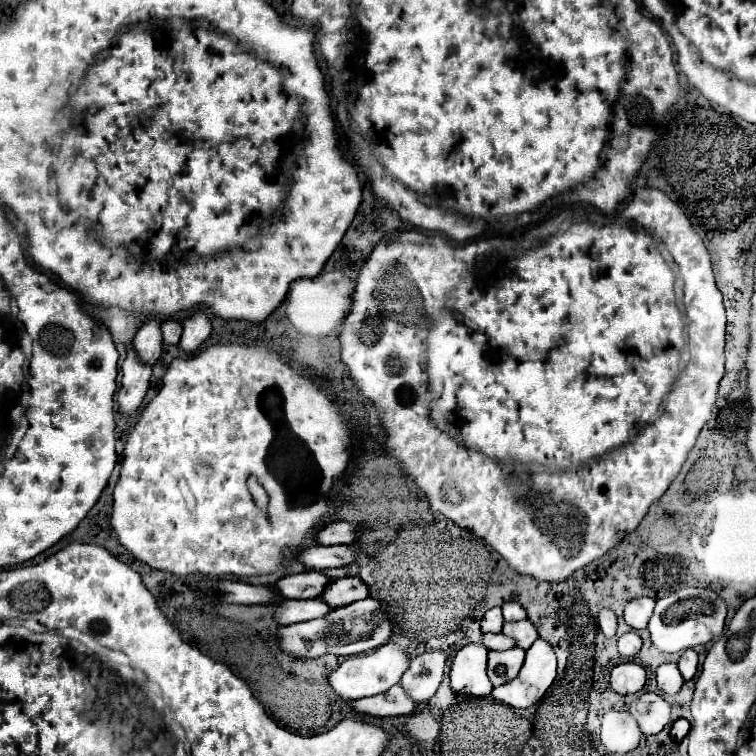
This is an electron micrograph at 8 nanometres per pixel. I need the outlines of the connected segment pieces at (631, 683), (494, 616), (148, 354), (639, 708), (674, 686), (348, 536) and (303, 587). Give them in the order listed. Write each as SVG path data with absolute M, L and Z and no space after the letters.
M621 663L611 669L611 687L619 695L635 695L645 685L645 669L639 663Z
M493 607L485 613L485 617L481 619L481 631L483 633L499 633L503 627L503 615L501 615L501 607Z
M149 319L145 325L141 325L135 339L133 339L133 345L135 345L135 351L137 351L139 359L147 365L153 365L159 359L161 347L163 347L161 321Z
M641 693L629 707L645 735L657 735L671 721L671 705L657 693Z
M667 663L659 665L657 671L655 671L655 675L657 675L659 689L663 693L667 693L667 695L675 695L681 689L681 685L683 685L683 677L681 677L681 673L679 673L679 669L677 669L675 663L671 663L671 665L667 665Z
M347 521L329 523L323 531L319 531L319 545L351 545L357 539L357 527Z
M305 571L279 579L275 587L279 589L279 593L283 593L285 599L315 599L323 595L329 583L331 579L321 571Z

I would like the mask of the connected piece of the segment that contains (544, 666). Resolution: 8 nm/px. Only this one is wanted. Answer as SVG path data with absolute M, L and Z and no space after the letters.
M537 639L527 649L525 663L523 663L519 675L515 679L495 687L491 695L497 701L501 701L509 707L515 707L515 709L533 707L535 703L541 701L545 691L555 681L555 669L557 669L557 661L555 661L553 647L547 641Z

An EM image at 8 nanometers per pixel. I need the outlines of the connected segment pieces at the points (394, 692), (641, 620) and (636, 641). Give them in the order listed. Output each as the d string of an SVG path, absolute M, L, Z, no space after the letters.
M395 685L381 695L373 695L373 697L351 703L355 713L365 713L365 715L373 715L373 717L411 715L411 713L415 713L417 705L419 703L415 703L415 699L401 685Z
M637 597L637 599L631 599L627 603L623 619L633 629L645 629L649 619L651 619L651 615L653 615L653 609L655 609L655 599L651 599L651 597Z
M629 631L617 639L617 649L619 655L623 657L635 657L637 651L641 649L641 637L635 631Z

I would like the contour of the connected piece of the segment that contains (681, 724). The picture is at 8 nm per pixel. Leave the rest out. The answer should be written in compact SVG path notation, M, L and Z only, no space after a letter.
M677 719L671 727L671 735L675 741L681 741L689 733L689 721L687 719Z

